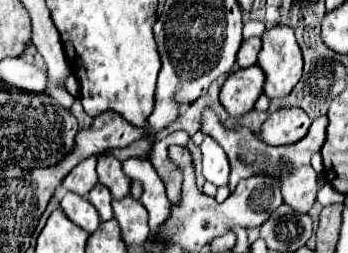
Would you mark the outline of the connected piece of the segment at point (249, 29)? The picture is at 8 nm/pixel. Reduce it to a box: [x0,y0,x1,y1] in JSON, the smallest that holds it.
[243,20,265,38]

